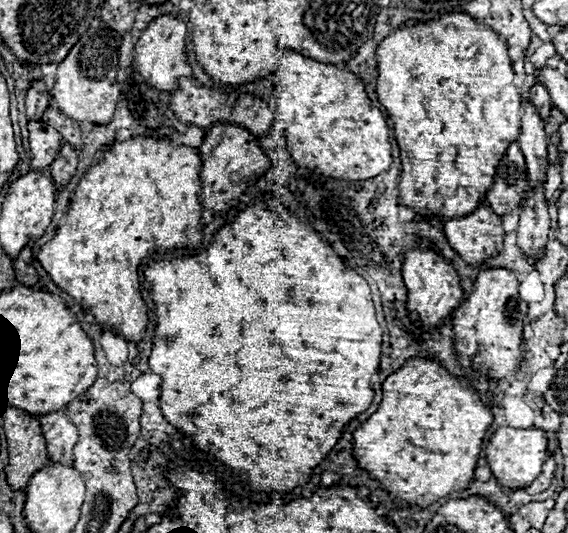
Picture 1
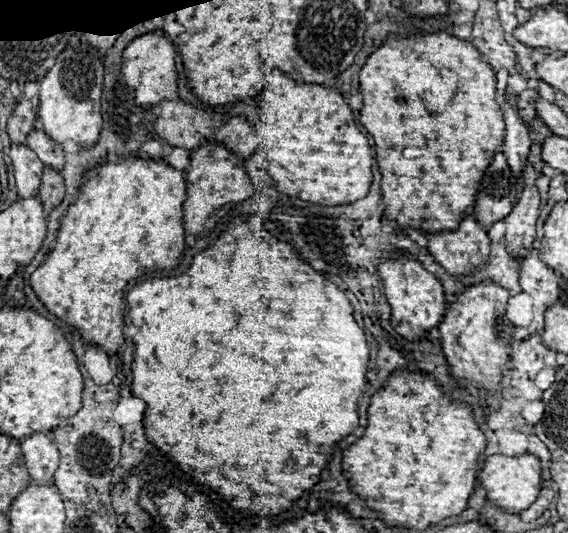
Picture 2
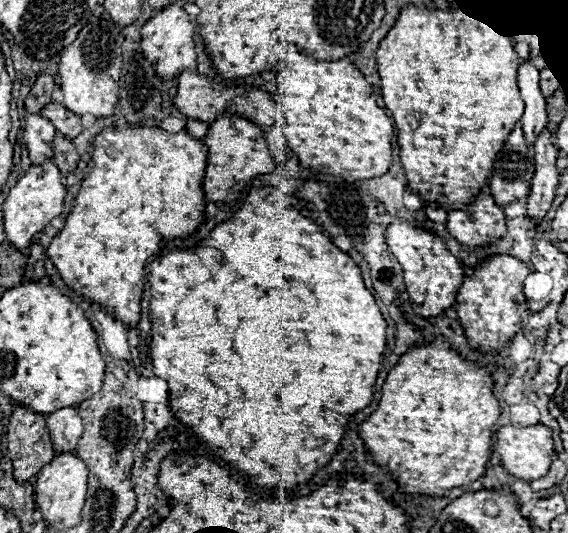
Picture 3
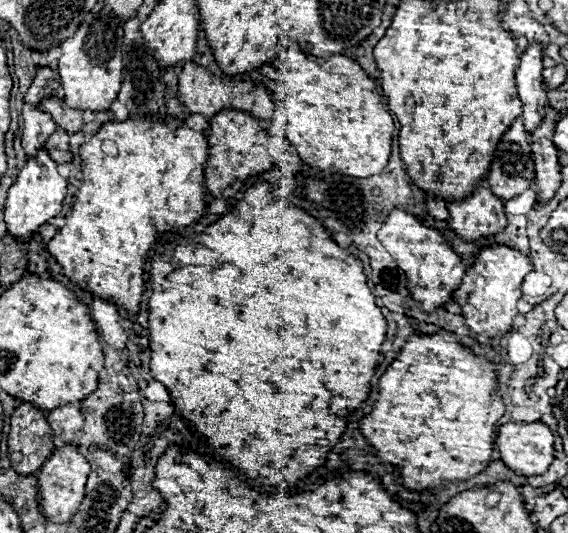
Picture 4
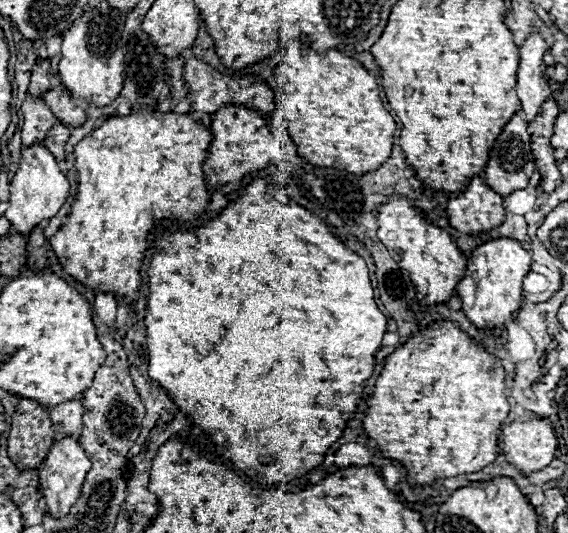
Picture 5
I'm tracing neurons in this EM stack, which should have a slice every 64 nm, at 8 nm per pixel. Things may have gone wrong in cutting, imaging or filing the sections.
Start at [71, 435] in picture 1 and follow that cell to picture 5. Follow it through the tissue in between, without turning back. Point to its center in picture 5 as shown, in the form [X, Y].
[67, 418]

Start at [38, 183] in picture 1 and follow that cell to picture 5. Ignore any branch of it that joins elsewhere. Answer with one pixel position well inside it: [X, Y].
[38, 189]

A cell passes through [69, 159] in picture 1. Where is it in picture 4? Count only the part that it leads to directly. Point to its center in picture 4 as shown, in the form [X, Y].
[59, 145]

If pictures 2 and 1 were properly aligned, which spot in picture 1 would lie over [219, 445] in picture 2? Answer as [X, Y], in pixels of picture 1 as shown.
[236, 419]

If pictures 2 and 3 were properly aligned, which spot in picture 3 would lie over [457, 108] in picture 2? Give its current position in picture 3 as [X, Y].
[476, 89]

